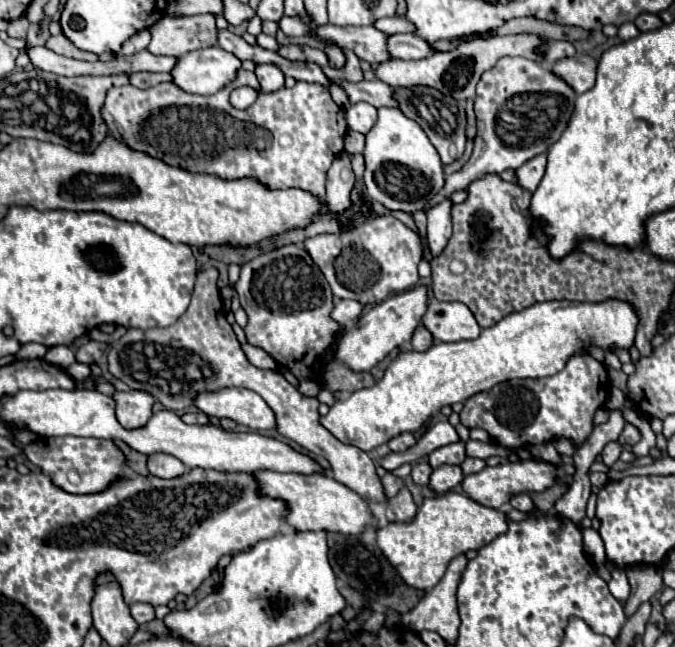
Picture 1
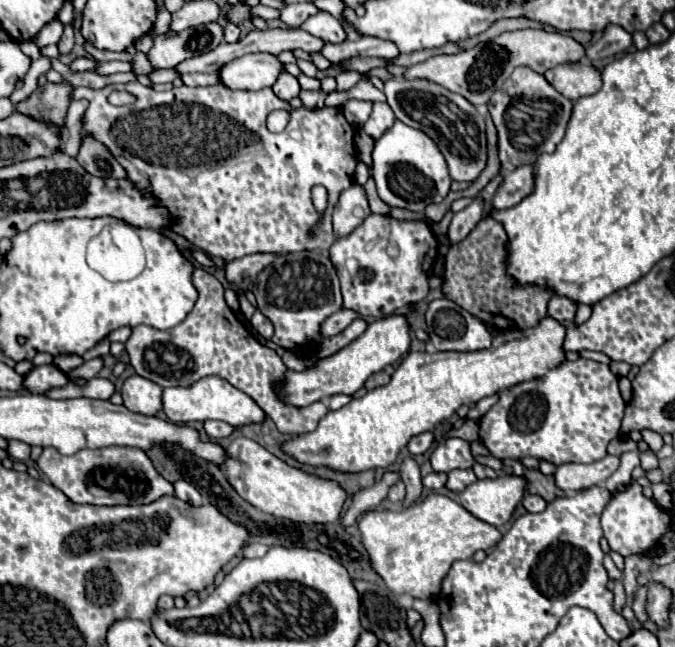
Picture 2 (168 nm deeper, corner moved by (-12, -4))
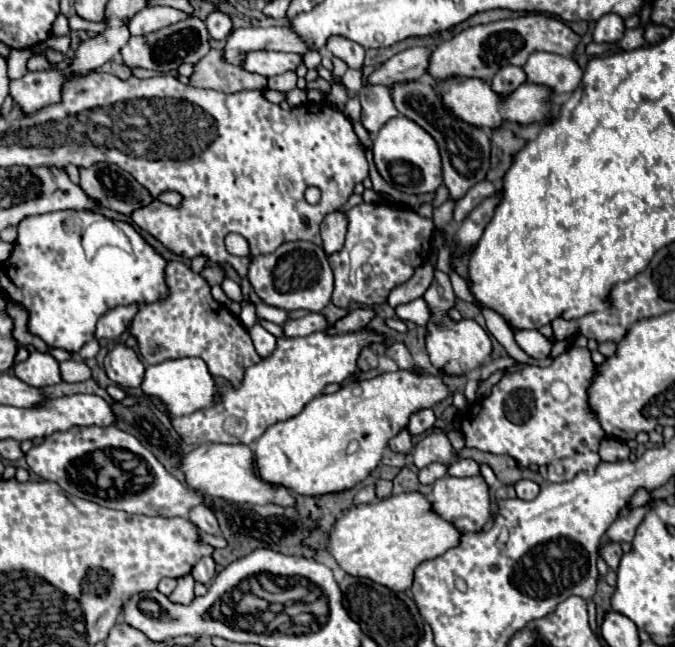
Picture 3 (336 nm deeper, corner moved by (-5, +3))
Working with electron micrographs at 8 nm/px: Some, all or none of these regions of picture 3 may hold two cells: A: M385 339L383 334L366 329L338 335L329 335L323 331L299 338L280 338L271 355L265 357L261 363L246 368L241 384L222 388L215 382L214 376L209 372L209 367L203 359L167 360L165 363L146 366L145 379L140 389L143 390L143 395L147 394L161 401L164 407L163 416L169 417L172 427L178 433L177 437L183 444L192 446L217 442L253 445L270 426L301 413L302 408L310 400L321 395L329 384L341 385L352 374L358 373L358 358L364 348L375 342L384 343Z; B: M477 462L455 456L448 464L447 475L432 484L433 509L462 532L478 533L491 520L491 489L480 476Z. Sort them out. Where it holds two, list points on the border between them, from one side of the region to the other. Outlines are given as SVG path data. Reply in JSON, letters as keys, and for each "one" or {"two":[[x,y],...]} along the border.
{"A":{"two":[[220,388],[220,399],[217,403],[204,409],[197,409],[187,415],[169,418]]},"B":{"two":[[447,475],[463,476],[479,475]]}}

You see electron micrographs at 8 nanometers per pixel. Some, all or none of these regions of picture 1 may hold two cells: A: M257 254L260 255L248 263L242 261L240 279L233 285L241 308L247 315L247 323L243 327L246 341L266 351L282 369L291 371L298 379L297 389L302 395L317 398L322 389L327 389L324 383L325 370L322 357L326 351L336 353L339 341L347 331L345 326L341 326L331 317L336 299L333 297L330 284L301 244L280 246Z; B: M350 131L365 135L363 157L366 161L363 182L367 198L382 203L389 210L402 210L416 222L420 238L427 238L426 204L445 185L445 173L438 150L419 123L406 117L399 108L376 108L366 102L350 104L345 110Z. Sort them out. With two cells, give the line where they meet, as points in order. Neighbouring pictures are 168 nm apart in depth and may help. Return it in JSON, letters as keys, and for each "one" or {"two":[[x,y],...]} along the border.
{"A":"one","B":{"two":[[377,108],[376,120],[365,136]]}}

